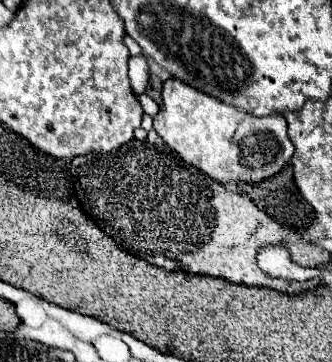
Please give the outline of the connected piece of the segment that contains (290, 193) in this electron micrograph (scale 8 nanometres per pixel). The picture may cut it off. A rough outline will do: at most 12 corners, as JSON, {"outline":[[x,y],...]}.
{"outline":[[291,163],[247,193],[281,225],[303,233],[313,211]]}

